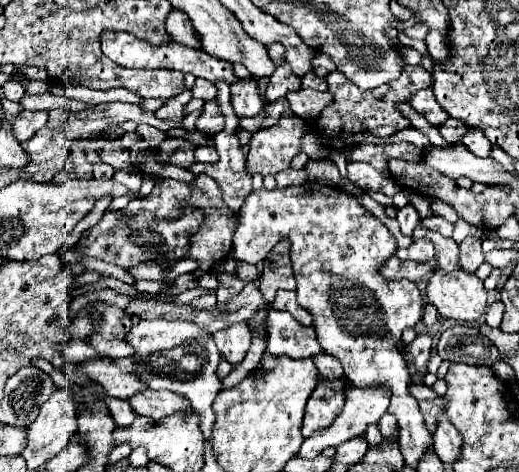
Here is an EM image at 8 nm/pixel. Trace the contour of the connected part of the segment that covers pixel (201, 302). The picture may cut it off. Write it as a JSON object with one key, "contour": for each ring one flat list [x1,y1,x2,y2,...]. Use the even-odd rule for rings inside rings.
{"contour":[[205,293,205,295,201,295,201,297,197,297,197,299,191,301,191,305,195,309,207,309,207,307,211,307,215,303,217,303,217,295,215,293]]}

